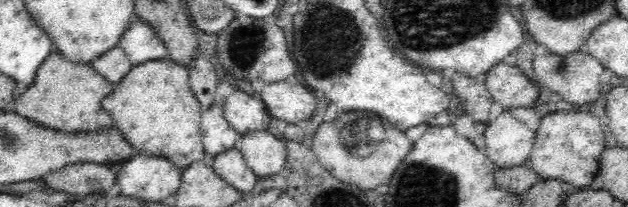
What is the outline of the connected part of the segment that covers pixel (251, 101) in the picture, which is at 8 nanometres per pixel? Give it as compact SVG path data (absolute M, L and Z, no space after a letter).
M234 90L224 99L224 116L237 135L253 133L254 130L265 130L269 127L269 113L264 101L259 97Z

